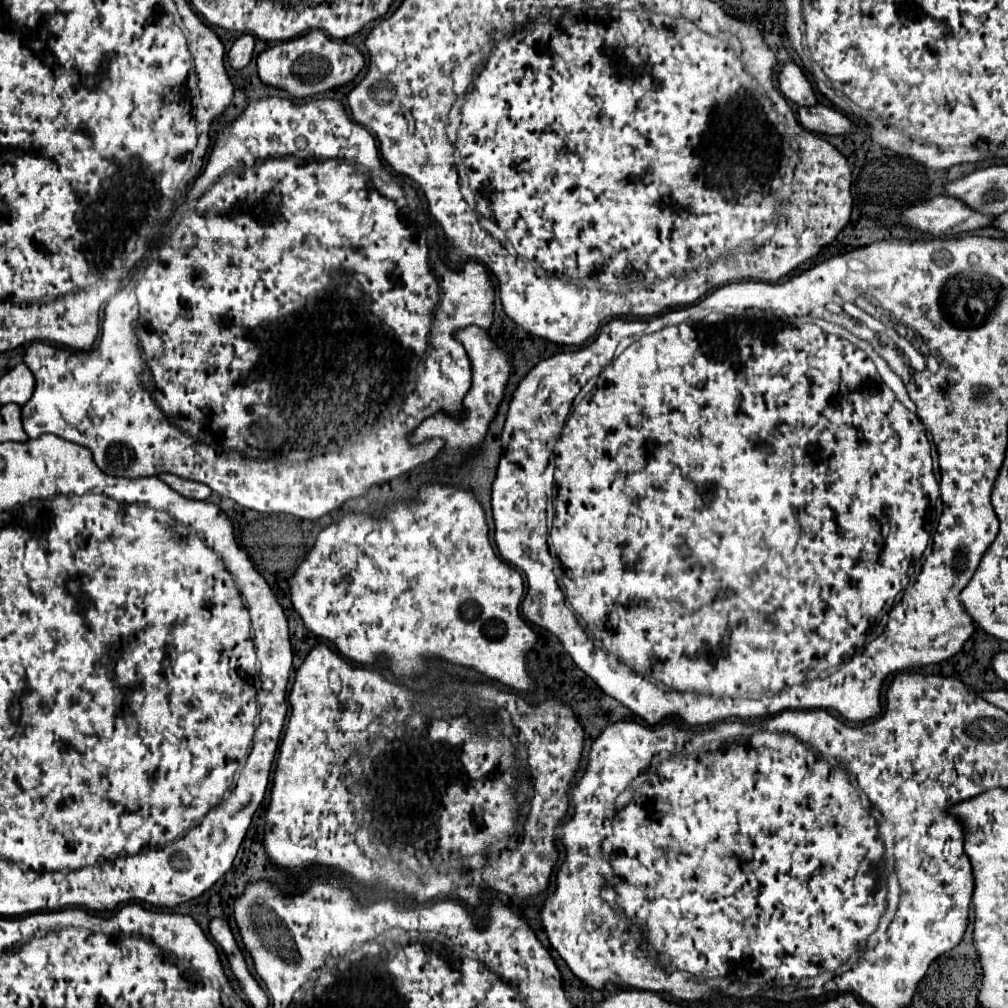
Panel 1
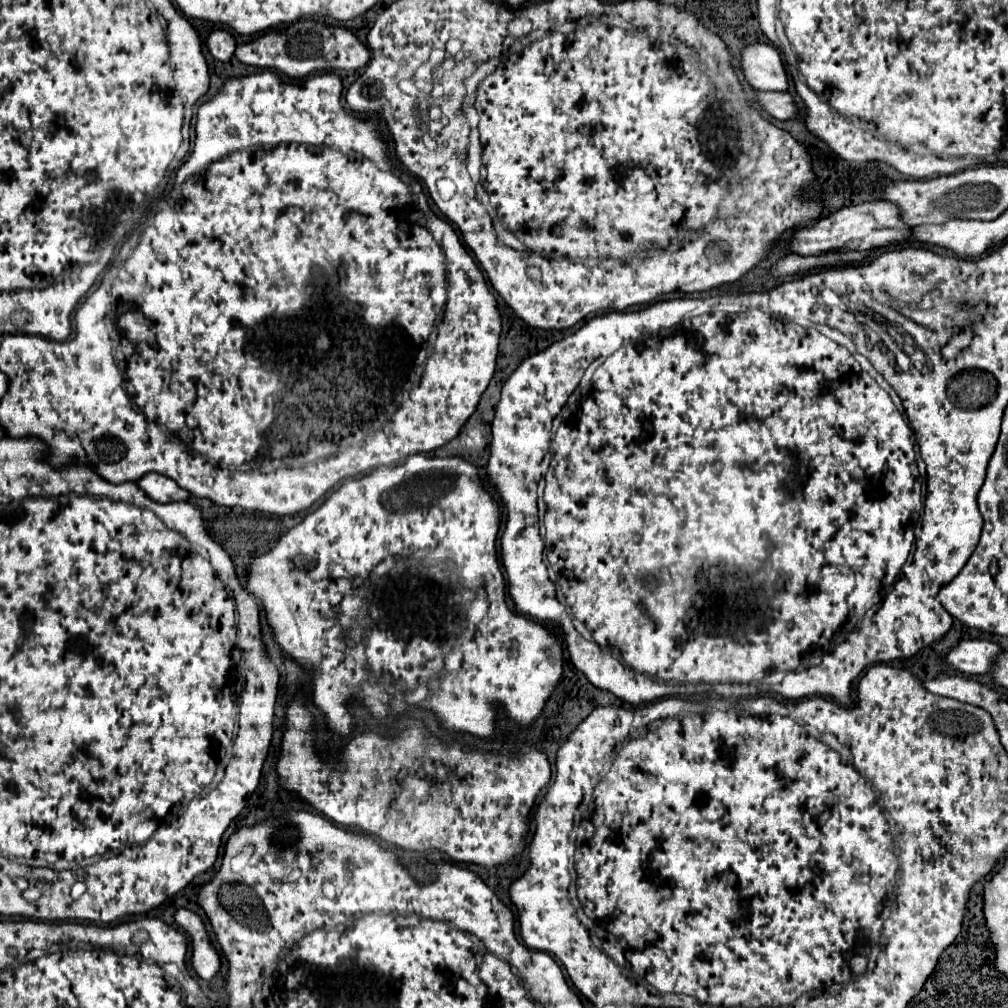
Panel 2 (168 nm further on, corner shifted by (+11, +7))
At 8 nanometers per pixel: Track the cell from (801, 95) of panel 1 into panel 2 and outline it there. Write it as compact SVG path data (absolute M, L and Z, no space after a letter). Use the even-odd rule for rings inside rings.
M748 44L742 50L740 68L748 84L756 90L784 92L788 90L788 76L780 52L772 44Z

